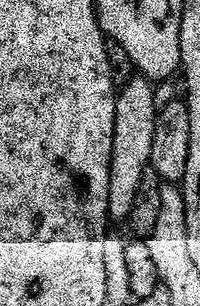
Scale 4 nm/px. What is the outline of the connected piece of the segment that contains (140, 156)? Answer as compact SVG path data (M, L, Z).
M136 77L129 81L129 85L118 88L115 96L115 132L107 210L112 220L130 220L133 213L133 200L137 197L137 189L141 189L143 174L151 162L155 118L158 116L159 106L155 103L155 87L150 79Z

